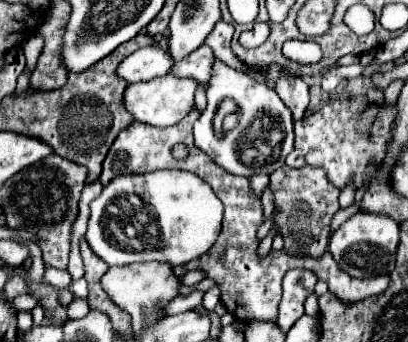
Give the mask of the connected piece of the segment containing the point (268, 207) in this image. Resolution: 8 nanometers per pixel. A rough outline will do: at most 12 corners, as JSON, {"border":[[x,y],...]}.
{"border":[[269,185],[262,193],[263,221],[271,217],[274,210],[273,191]]}

